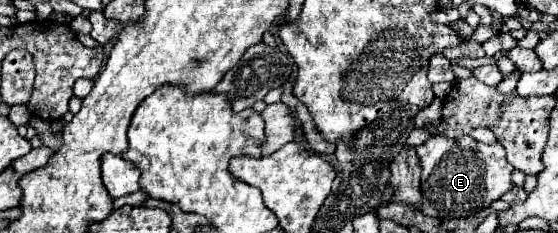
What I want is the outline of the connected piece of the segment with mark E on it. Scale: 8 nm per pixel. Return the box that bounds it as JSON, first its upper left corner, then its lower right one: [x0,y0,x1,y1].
[416,135,514,217]

